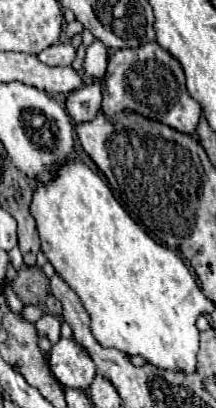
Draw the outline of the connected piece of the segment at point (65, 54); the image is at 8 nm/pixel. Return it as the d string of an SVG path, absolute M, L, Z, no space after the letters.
M62 42L58 46L54 44L44 52L40 52L38 58L50 66L70 66L76 58L76 48L70 42Z

